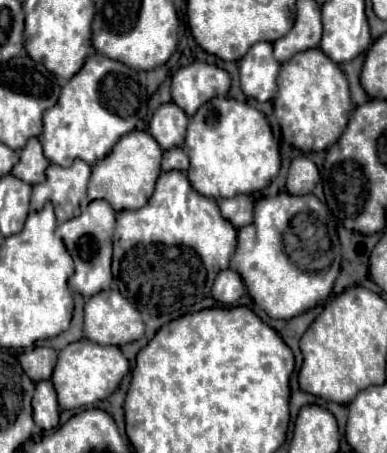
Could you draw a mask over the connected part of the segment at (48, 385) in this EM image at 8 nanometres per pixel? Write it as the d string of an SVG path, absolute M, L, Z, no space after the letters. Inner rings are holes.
M51 380L37 382L33 396L33 420L43 432L51 432L59 424L59 404Z

